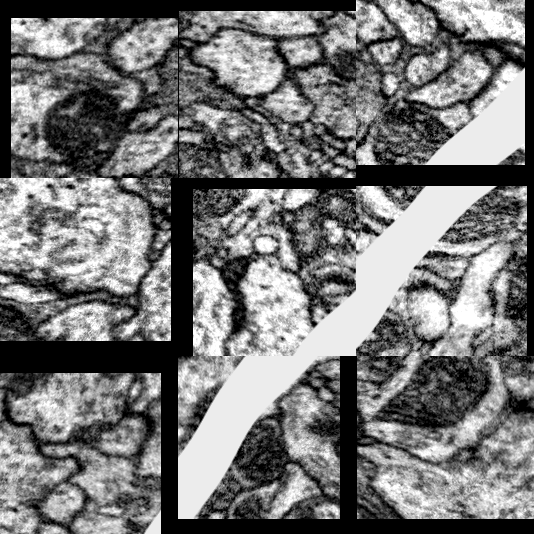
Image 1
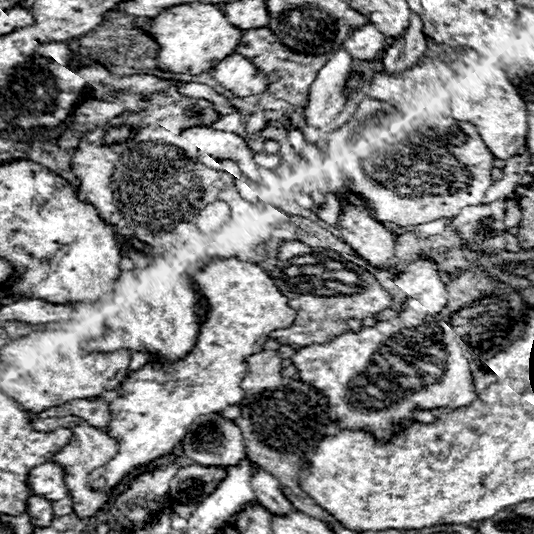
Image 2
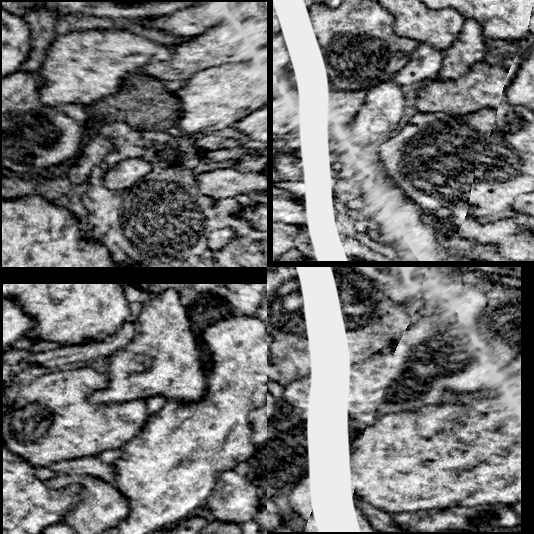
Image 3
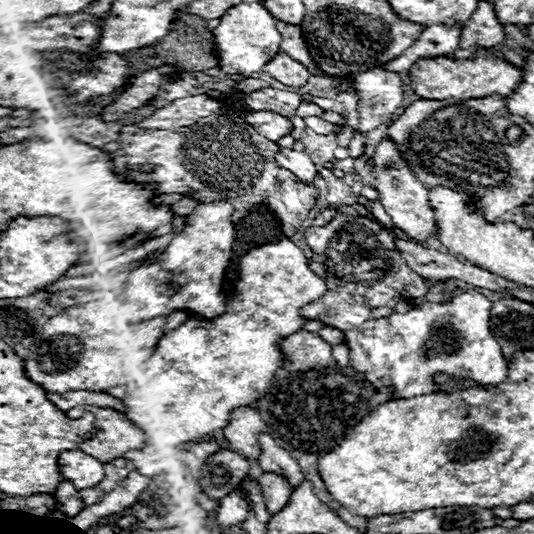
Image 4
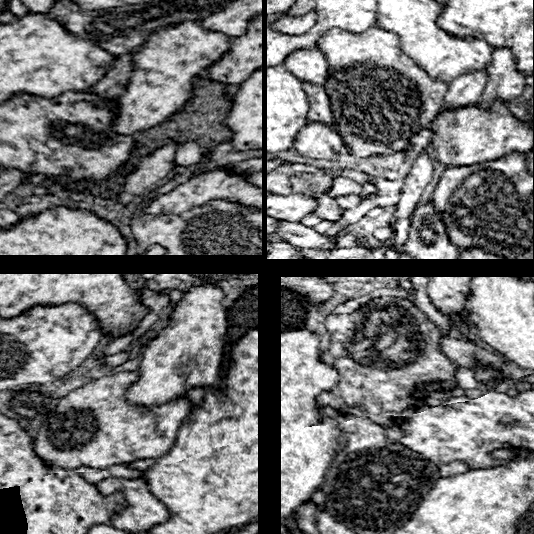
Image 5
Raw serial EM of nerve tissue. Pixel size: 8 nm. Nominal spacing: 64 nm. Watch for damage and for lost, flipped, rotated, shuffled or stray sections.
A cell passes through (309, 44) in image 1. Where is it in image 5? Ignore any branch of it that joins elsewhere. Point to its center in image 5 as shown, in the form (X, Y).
(311, 66)

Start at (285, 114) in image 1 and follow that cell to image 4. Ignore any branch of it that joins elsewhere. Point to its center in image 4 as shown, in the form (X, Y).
(285, 70)

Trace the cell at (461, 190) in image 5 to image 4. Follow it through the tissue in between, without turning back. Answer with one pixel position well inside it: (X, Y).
(471, 145)

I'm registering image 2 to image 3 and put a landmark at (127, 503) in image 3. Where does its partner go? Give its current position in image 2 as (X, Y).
(108, 444)

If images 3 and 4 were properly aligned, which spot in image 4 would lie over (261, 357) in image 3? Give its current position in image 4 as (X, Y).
(302, 283)

